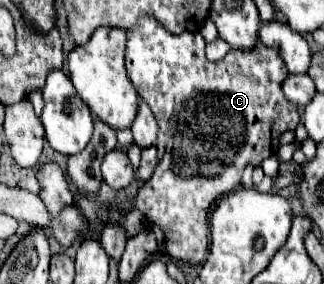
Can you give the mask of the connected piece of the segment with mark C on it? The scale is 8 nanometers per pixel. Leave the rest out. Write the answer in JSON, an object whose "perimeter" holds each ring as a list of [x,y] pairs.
{"perimeter":[[[140,16],[138,18],[138,24],[128,28],[126,30],[126,70],[128,70],[128,78],[130,82],[134,84],[138,96],[142,98],[142,102],[146,102],[160,126],[158,130],[158,166],[154,170],[154,176],[144,182],[142,188],[138,188],[138,194],[132,202],[132,206],[136,206],[138,210],[144,212],[146,216],[146,222],[148,222],[148,228],[156,234],[158,238],[158,244],[160,248],[180,266],[184,268],[198,268],[206,256],[208,256],[208,248],[210,248],[210,226],[208,226],[208,210],[210,206],[230,194],[232,190],[236,190],[240,186],[240,178],[242,178],[242,172],[248,164],[252,164],[254,168],[262,164],[264,158],[272,156],[274,154],[274,146],[278,148],[278,138],[282,132],[286,130],[292,130],[300,124],[300,112],[298,112],[298,106],[294,106],[290,100],[286,100],[284,92],[282,92],[282,82],[284,78],[288,76],[288,70],[284,66],[284,60],[276,54],[276,50],[264,46],[264,44],[258,44],[254,50],[230,50],[220,62],[208,62],[208,58],[204,56],[204,38],[200,32],[184,32],[180,36],[174,36],[174,34],[168,34],[168,30],[164,30],[164,26],[154,18],[154,16]]]}

